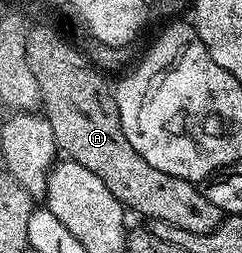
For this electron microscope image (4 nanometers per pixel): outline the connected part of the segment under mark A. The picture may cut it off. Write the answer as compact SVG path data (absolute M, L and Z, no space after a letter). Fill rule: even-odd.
M37 31L30 43L30 60L33 60L42 95L40 104L43 109L46 107L44 115L52 126L59 149L69 159L80 162L80 166L88 166L88 170L112 190L123 208L147 216L147 221L168 222L192 234L208 234L219 228L224 219L220 206L208 202L195 181L164 174L164 170L148 166L148 162L132 150L122 133L114 93L111 85L106 85L107 77L89 71L79 55L71 52L73 45L64 46L46 31Z

